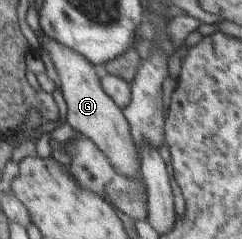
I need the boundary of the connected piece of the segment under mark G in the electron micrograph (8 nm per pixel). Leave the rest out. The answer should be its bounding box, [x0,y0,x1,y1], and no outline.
[42,35,141,178]

